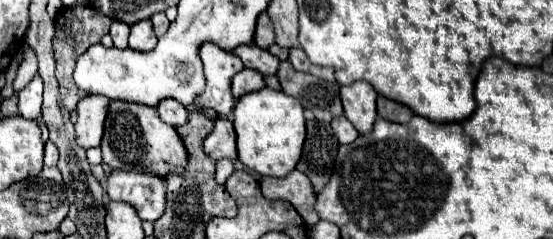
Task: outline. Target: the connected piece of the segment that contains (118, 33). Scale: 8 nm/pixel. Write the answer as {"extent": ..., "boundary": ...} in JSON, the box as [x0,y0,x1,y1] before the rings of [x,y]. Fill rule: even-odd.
{"extent":[110,23,130,49],"boundary":[[[112,23],[110,27],[110,35],[112,35],[112,41],[114,41],[114,47],[118,49],[126,49],[128,47],[128,31],[130,27],[126,23]]]}

